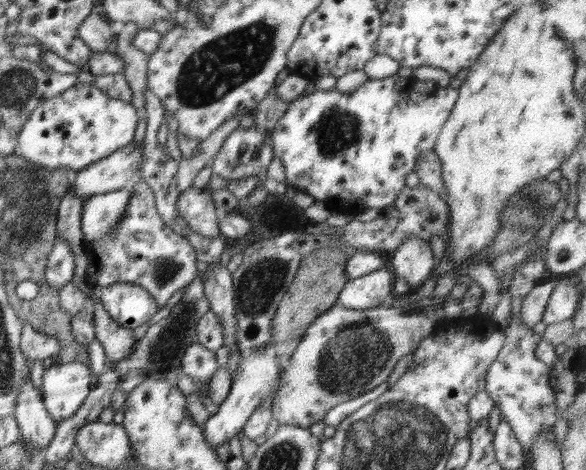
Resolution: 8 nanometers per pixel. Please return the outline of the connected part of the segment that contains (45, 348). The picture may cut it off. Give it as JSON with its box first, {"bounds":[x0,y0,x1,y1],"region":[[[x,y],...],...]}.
{"bounds":[20,321,62,362],"region":[[[28,321],[22,322],[20,342],[22,356],[30,361],[46,360],[52,362],[62,348],[57,338],[34,330]]]}

